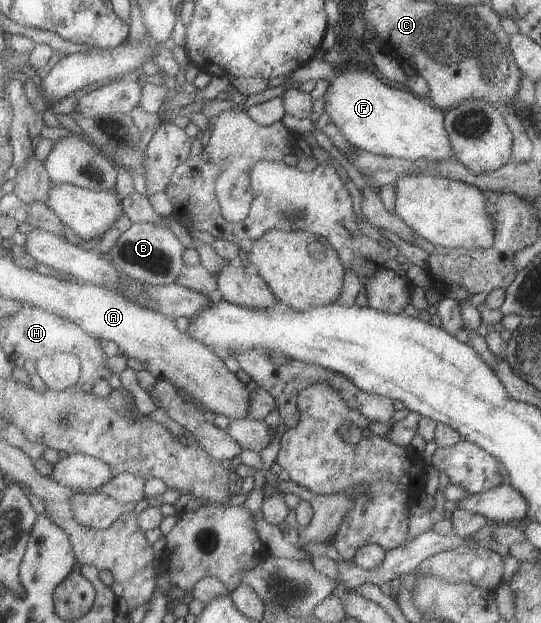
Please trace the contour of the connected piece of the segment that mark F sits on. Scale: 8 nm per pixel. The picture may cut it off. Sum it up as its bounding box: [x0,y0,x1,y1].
[325,62,455,161]

